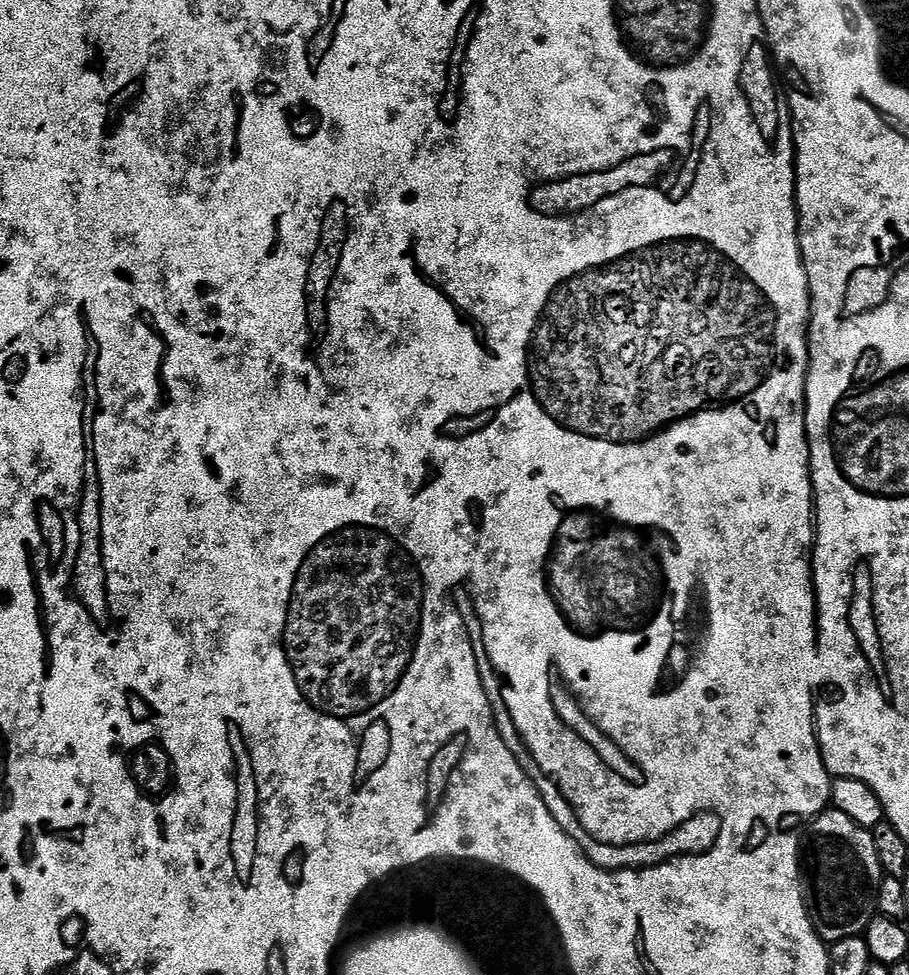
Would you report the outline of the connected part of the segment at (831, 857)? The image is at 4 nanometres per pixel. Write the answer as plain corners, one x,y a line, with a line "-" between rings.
829,807
812,821
802,844
802,883
808,902
808,917
825,944
842,942
842,938
863,936
878,909
880,883
884,868
878,862
871,831

